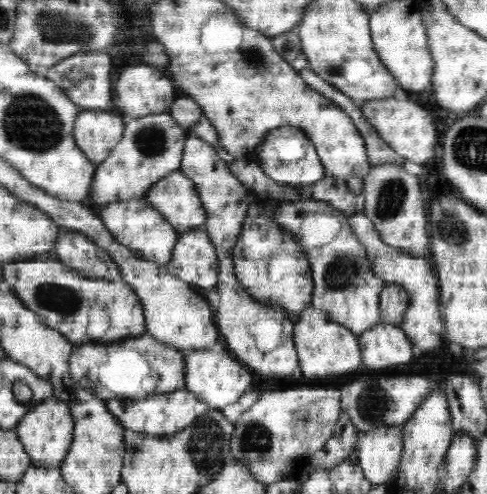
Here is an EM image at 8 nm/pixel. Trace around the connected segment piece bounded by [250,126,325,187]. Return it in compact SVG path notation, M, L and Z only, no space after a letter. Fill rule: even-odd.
M278 127L268 131L255 146L250 158L258 163L264 174L272 180L294 187L317 183L325 177L325 168L320 160L319 152L306 133L298 127ZM290 136L296 136L302 143L302 160L284 161L281 159L276 140L290 138Z

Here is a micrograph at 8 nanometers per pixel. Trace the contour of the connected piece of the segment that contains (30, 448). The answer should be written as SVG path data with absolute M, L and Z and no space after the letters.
M44 399L28 411L18 422L14 431L29 454L31 466L36 468L59 468L68 455L74 440L74 421L68 404L56 399Z

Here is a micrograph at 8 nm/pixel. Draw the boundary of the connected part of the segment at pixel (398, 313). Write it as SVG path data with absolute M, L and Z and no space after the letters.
M388 283L379 296L379 318L382 323L400 326L409 304L406 289L396 283Z

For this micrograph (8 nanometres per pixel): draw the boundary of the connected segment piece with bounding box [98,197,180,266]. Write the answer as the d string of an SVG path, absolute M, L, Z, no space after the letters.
M135 197L134 200L113 201L104 205L98 215L109 229L113 239L118 244L128 247L142 260L152 260L158 265L168 266L172 260L173 248L180 232L173 227L164 216L149 204L145 197Z

